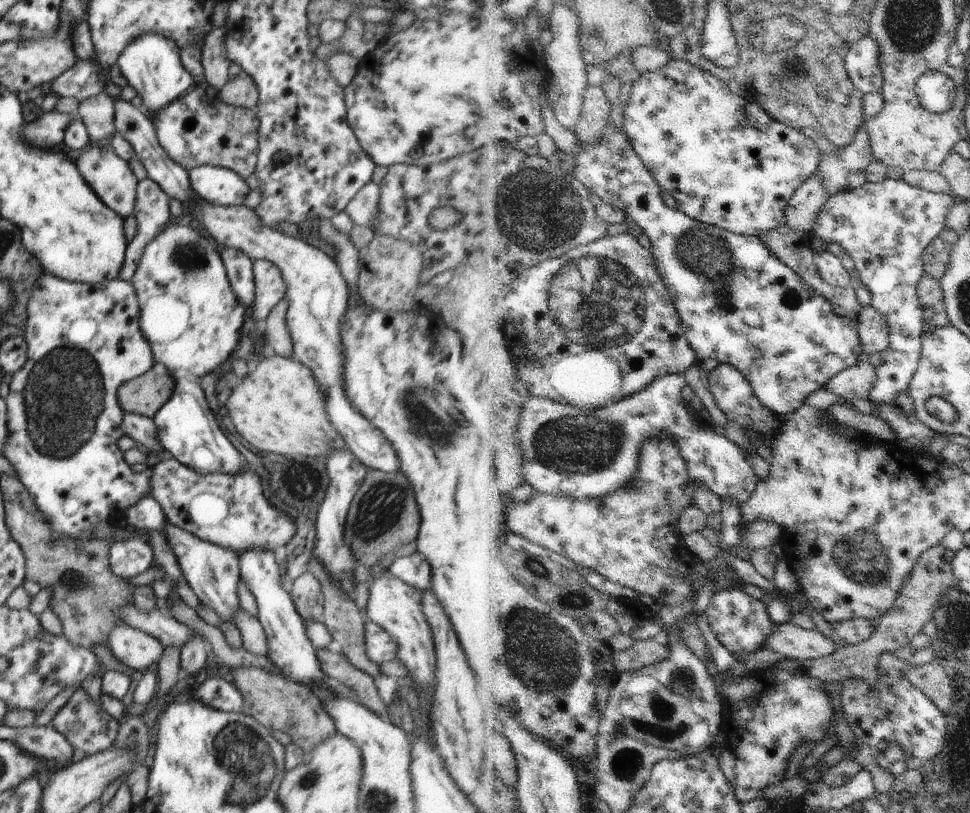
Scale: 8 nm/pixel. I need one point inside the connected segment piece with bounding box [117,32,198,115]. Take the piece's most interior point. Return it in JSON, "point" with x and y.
{"point":[152,65]}

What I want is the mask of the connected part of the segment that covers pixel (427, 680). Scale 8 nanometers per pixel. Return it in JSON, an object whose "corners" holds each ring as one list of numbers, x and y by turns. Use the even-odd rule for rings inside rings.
{"corners":[[385,572,370,582,368,592,365,618,378,624,399,642,396,646,396,659,408,668,408,674,412,675,415,684,422,684,422,686,430,688,430,692,432,692,432,688,434,688,434,644,430,626,420,608,422,591,401,582,400,578,393,577,390,572]]}

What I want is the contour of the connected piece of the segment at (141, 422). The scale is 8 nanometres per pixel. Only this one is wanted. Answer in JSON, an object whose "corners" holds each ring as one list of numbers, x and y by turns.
{"corners":[[128,413,124,416,124,431,134,440,136,447,144,448,153,457,154,461,169,456,166,448,158,440,156,424,152,418,138,414]]}

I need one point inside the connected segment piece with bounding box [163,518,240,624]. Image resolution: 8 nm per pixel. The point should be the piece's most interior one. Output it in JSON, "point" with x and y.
{"point":[212,571]}

